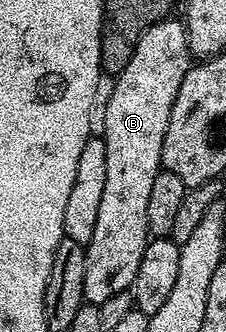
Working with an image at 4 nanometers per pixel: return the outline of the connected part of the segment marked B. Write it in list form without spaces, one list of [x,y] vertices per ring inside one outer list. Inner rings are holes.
[[[174,19],[161,20],[140,37],[128,66],[124,66],[124,70],[116,77],[108,101],[104,121],[108,179],[104,182],[104,195],[100,201],[100,214],[96,218],[92,242],[85,245],[84,294],[85,303],[88,304],[103,304],[116,294],[131,291],[136,270],[140,270],[140,258],[148,243],[148,197],[152,194],[152,182],[156,182],[156,174],[162,168],[162,147],[164,134],[168,130],[168,118],[172,114],[176,94],[184,82],[184,74],[192,67],[186,25],[181,19]]]

